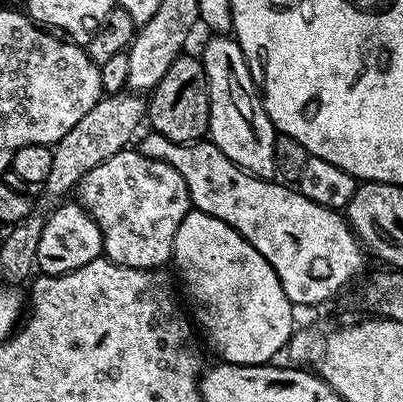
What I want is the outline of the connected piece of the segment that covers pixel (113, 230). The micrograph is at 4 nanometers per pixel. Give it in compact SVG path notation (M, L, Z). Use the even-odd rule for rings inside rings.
M125 150L114 154L114 158L106 158L106 162L94 166L90 174L83 176L78 185L79 192L79 204L94 218L98 230L102 230L103 255L107 259L113 260L118 266L157 270L163 269L164 263L172 260L178 226L182 226L182 218L186 218L190 210L188 187L182 174L178 174L174 166L161 160L146 158L139 150Z

